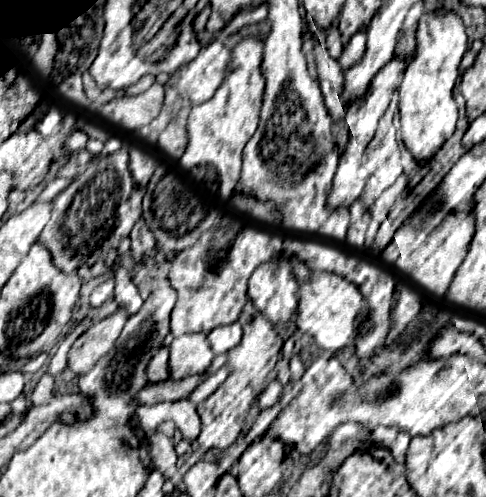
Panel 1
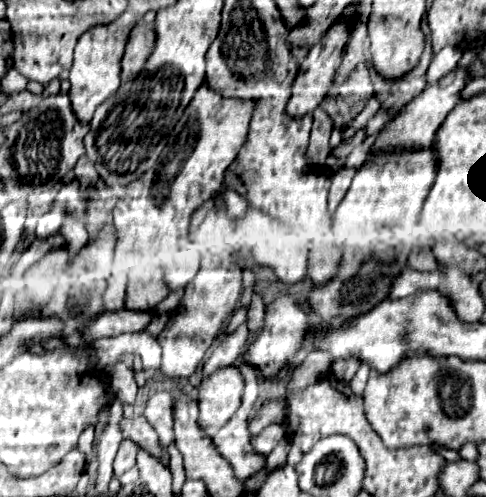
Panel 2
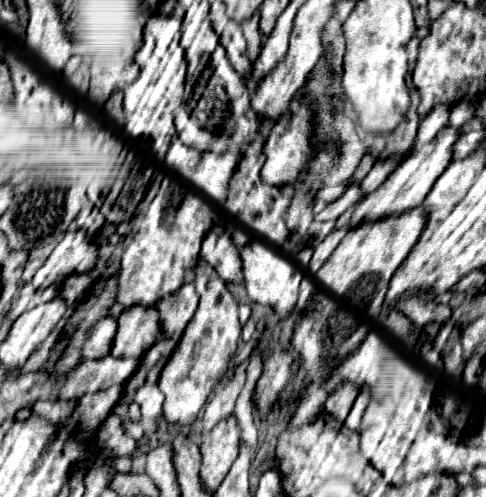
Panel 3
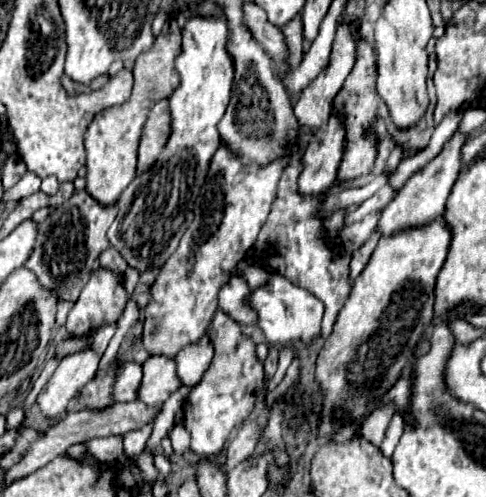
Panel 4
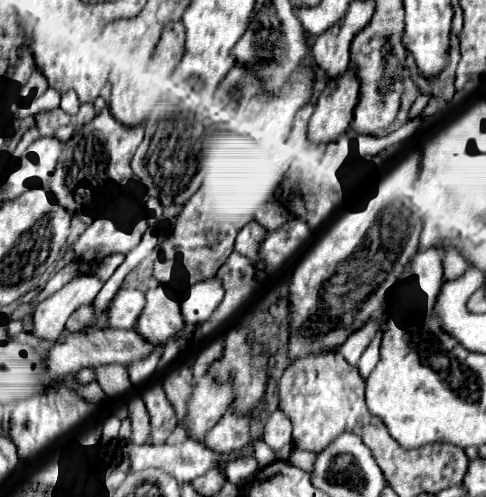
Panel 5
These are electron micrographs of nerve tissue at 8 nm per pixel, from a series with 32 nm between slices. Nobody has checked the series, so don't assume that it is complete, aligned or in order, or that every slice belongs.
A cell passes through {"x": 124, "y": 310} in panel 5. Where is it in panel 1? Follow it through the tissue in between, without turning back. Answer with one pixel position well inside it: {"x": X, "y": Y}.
{"x": 159, "y": 369}

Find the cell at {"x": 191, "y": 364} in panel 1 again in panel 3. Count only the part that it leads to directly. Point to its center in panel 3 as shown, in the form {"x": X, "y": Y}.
{"x": 138, "y": 331}

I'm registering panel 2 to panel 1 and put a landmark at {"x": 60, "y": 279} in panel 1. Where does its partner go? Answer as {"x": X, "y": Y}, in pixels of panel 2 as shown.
{"x": 4, "y": 211}

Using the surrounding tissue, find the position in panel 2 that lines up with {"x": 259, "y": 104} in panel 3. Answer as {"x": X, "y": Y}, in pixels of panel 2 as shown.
{"x": 293, "y": 39}

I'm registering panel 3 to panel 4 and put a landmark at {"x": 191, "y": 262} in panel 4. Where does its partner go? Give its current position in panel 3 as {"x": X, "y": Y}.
{"x": 172, "y": 205}

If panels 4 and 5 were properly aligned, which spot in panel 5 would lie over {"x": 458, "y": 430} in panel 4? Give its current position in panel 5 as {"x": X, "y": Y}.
{"x": 437, "y": 364}

